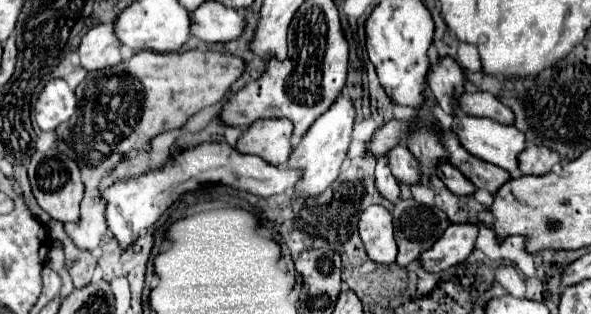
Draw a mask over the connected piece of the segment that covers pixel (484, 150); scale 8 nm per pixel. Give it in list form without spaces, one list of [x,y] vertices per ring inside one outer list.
[[[459,112],[455,116],[451,130],[459,136],[459,142],[463,144],[463,148],[467,152],[471,152],[473,156],[477,156],[485,162],[491,162],[511,174],[517,172],[517,168],[519,168],[517,156],[525,148],[525,134],[521,130],[515,130],[515,126],[505,126],[505,124],[499,124],[491,118],[475,118],[475,116],[467,116],[467,114]]]

